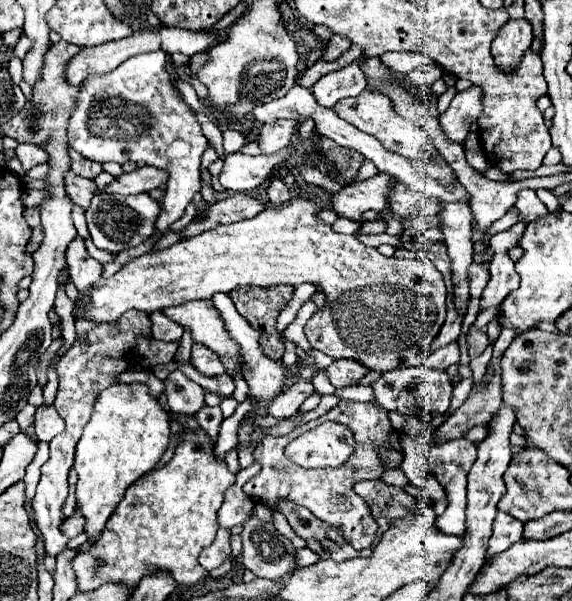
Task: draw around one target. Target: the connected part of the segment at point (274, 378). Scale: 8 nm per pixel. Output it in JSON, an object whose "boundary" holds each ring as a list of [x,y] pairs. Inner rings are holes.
{"boundary":[[[216,295],[212,297],[212,303],[216,305],[216,309],[220,309],[222,317],[224,317],[224,323],[228,325],[228,331],[232,333],[234,341],[240,345],[240,355],[244,359],[244,375],[246,375],[246,381],[250,385],[250,397],[254,397],[256,401],[256,409],[248,415],[268,415],[266,413],[266,407],[268,407],[268,401],[272,401],[272,397],[276,397],[276,393],[280,393],[280,389],[284,389],[284,381],[286,381],[286,367],[282,365],[282,361],[272,361],[270,357],[264,357],[264,351],[260,349],[258,341],[256,341],[256,329],[252,329],[248,325],[248,321],[244,321],[244,317],[236,311],[232,299],[228,295]]]}

